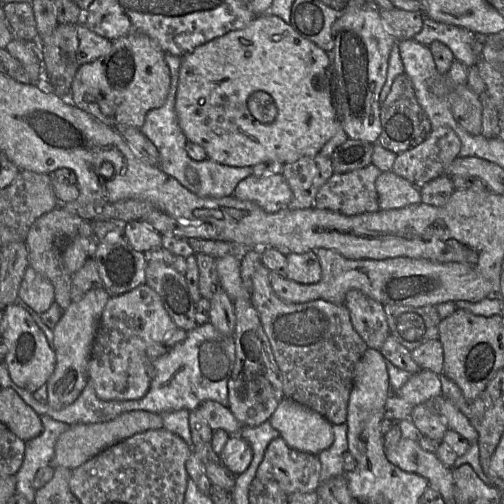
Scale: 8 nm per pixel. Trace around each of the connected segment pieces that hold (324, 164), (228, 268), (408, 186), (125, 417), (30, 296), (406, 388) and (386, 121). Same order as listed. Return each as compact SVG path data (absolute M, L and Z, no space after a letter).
M320 153L284 164L281 174L292 191L287 208L295 210L312 207L317 192L333 173L331 158Z
M227 255L215 259L219 283L230 300L232 302L235 300L251 301L252 292L241 278L240 255Z
M392 170L381 172L375 188L379 210L399 209L421 202L420 190Z
M133 410L120 414L112 420L94 424L70 425L57 439L50 464L55 467L76 469L106 448L137 433L163 427L162 414L145 410Z
M28 265L19 288L18 298L35 312L42 314L54 302L54 287L47 278Z
M421 369L412 374L409 380L394 393L416 406L442 394L439 375L430 370Z
M406 73L397 76L391 90L381 105L382 131L377 143L395 154L410 150L425 141L432 131L431 123L419 105L411 79Z

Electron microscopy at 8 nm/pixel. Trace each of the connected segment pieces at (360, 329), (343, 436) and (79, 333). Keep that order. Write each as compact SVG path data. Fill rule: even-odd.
M356 289L346 293L344 305L355 331L366 345L380 350L390 334L383 305Z
M333 424L334 441L332 445L317 454L321 462L320 483L344 474L343 455L348 451L347 425Z
M104 288L93 289L81 299L72 301L56 326L51 329L54 336L56 367L47 380L46 403L55 410L61 410L74 402L88 380L88 363L93 340L103 309L110 295Z

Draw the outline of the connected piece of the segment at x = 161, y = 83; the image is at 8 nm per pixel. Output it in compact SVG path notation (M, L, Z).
M139 33L112 42L107 54L80 65L67 101L110 127L125 125L141 129L147 113L161 107L169 93L171 76L165 52L148 36Z

